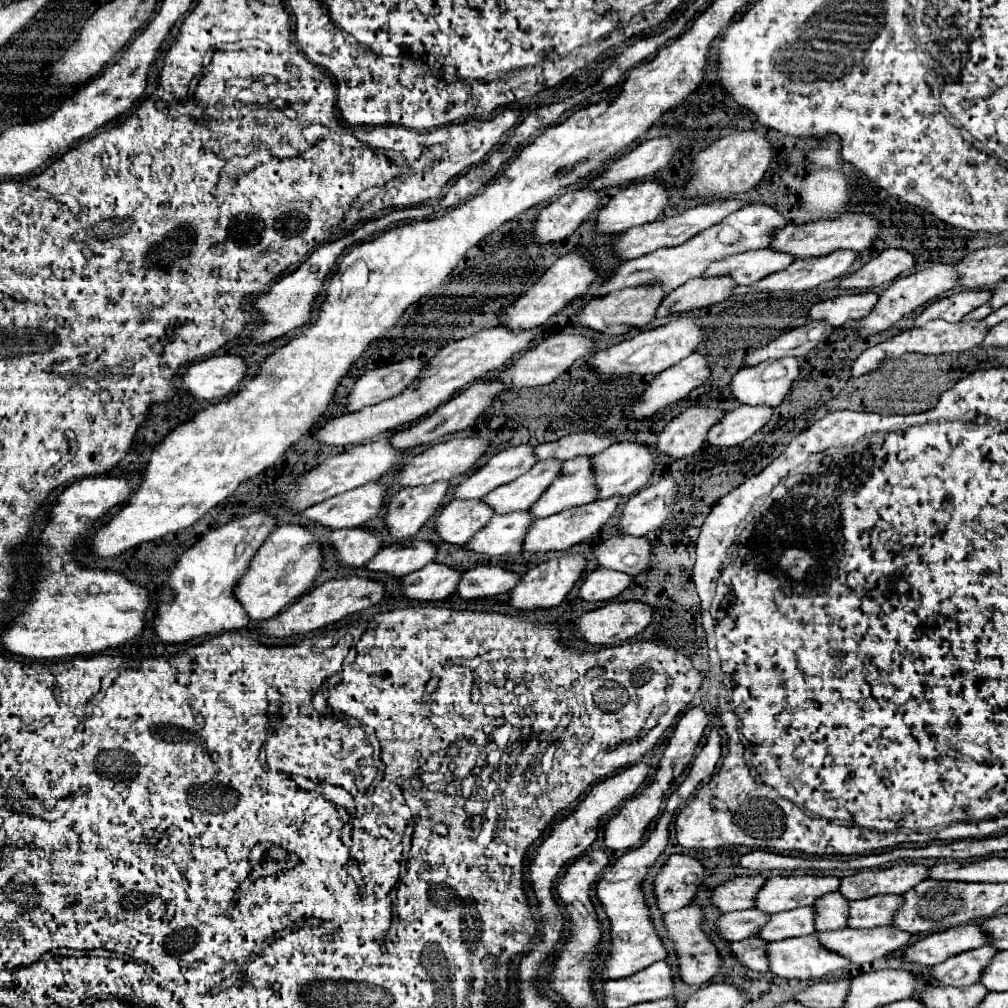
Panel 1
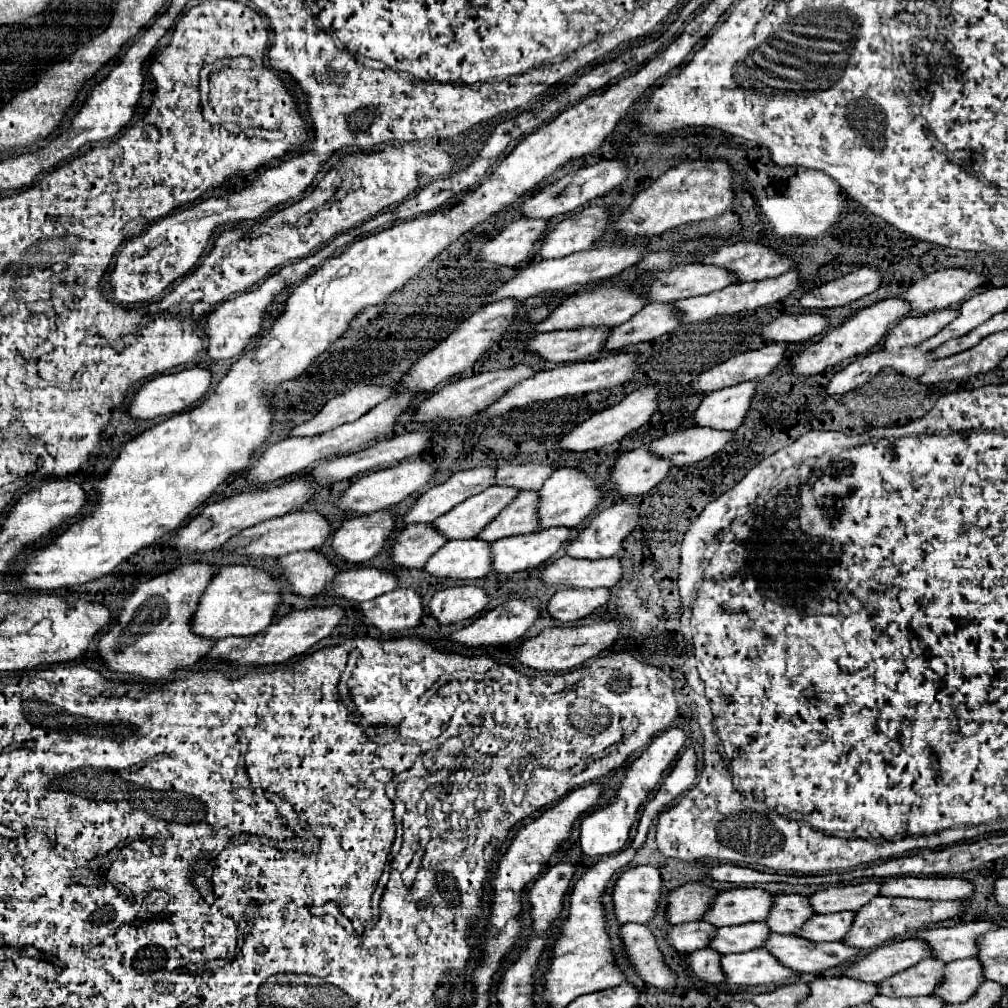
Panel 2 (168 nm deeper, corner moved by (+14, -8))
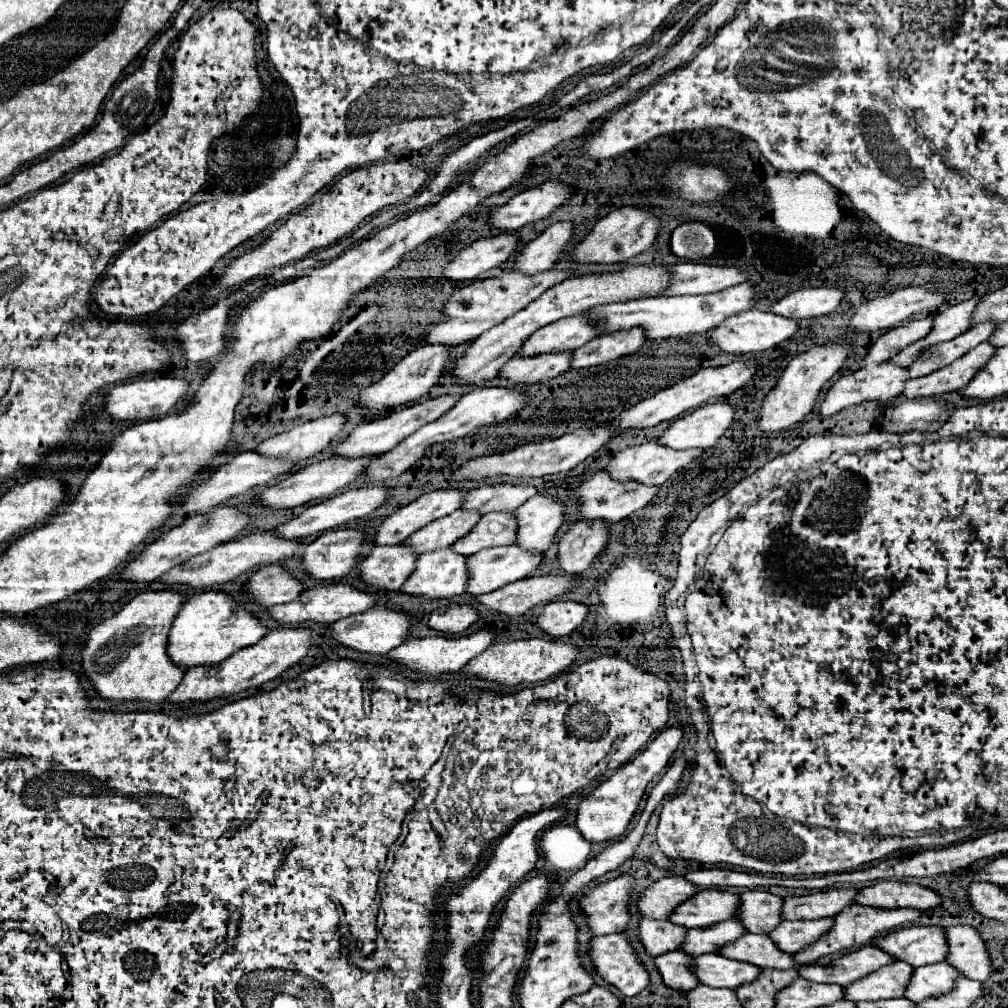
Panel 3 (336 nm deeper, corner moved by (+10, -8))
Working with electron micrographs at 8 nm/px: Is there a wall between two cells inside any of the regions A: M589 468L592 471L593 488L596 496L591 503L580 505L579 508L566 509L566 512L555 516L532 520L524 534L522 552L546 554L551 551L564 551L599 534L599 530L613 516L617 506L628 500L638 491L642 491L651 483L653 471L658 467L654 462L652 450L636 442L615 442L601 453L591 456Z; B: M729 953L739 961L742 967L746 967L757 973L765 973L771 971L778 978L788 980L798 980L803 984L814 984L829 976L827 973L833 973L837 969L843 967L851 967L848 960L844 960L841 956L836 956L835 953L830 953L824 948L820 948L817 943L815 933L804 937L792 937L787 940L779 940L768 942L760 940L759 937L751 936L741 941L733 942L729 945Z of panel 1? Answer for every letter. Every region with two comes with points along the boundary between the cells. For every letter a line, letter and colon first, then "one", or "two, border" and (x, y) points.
A: two, border (593, 499), (606, 499), (610, 496), (619, 495), (623, 500)
B: two, border (768, 942), (764, 949), (768, 970)

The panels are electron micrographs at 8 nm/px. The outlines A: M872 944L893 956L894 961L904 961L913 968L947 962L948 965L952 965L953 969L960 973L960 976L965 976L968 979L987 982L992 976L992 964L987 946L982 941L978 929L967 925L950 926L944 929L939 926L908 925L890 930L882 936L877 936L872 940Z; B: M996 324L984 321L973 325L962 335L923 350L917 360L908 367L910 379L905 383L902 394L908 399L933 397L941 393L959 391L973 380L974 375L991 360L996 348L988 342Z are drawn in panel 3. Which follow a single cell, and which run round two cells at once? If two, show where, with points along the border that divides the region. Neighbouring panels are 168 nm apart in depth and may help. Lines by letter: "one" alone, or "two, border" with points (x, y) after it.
A: two, border (944, 929), (943, 932), (947, 941), (945, 961)
B: two, border (987, 341), (980, 342), (945, 366), (937, 368), (924, 376), (910, 379)

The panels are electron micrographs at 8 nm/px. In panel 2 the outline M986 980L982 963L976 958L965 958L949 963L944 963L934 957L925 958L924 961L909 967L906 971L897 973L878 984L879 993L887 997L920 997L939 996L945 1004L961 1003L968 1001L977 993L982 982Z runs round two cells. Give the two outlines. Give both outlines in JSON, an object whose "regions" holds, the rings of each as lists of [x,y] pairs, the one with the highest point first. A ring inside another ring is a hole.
{"regions":[[[[934,957],[909,967],[878,984],[879,993],[887,997],[931,996],[944,981],[946,964]]],[[[965,958],[946,963],[944,981],[935,991],[945,1004],[968,1001],[986,980],[982,963],[976,958]]]]}

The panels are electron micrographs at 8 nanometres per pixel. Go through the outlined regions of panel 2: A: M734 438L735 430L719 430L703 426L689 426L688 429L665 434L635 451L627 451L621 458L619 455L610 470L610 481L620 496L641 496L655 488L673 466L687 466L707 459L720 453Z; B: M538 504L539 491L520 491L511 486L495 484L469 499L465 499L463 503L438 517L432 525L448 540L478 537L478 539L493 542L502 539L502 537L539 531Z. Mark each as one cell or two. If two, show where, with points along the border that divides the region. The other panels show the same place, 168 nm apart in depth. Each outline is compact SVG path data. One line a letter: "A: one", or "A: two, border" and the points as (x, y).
A: two, border (647, 444), (649, 450), (654, 455), (665, 457), (673, 465)
B: two, border (520, 491), (498, 513), (477, 536)

